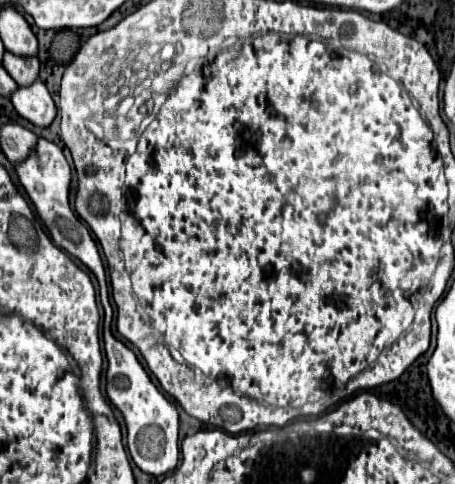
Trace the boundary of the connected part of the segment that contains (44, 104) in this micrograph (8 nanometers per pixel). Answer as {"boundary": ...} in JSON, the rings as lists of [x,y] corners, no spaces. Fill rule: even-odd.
{"boundary":[[[34,81],[30,87],[20,87],[12,95],[12,105],[20,117],[36,127],[50,127],[58,113],[54,99],[42,81]]]}

